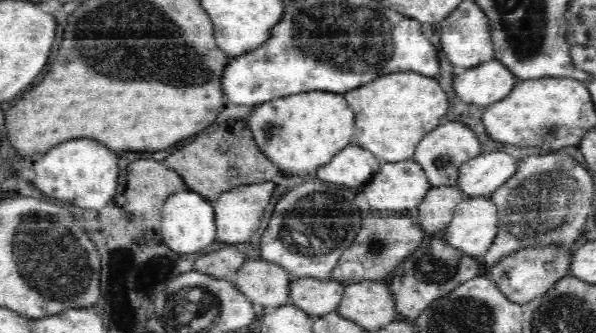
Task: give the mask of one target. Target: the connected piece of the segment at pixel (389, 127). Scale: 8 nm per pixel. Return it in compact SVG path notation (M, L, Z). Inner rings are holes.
M399 71L378 77L344 94L356 114L353 142L364 146L384 162L401 162L414 157L422 137L443 122L449 101L437 80L413 71Z

